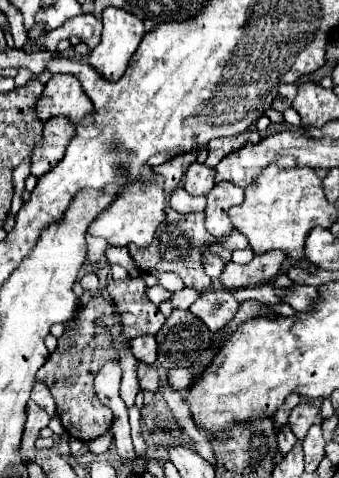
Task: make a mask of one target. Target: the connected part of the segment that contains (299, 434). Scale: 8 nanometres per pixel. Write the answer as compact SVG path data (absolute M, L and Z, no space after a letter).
M300 402L292 414L290 414L290 428L292 432L296 434L296 438L304 438L308 434L308 428L312 424L322 424L322 418L320 418L320 410L312 404L306 404L306 402Z

